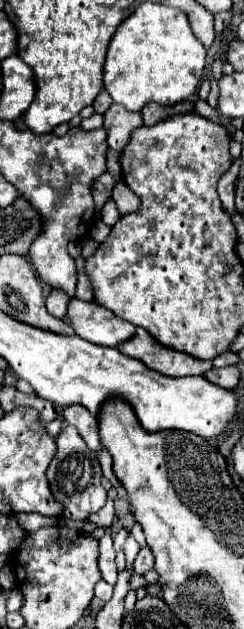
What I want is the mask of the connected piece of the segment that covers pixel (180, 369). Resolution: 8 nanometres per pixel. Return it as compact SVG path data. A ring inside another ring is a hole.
M138 328L134 338L130 338L128 342L120 346L120 352L130 358L142 360L148 368L164 376L174 376L174 378L176 376L202 376L204 372L212 368L212 364L206 360L198 360L184 352L162 346L144 328Z

